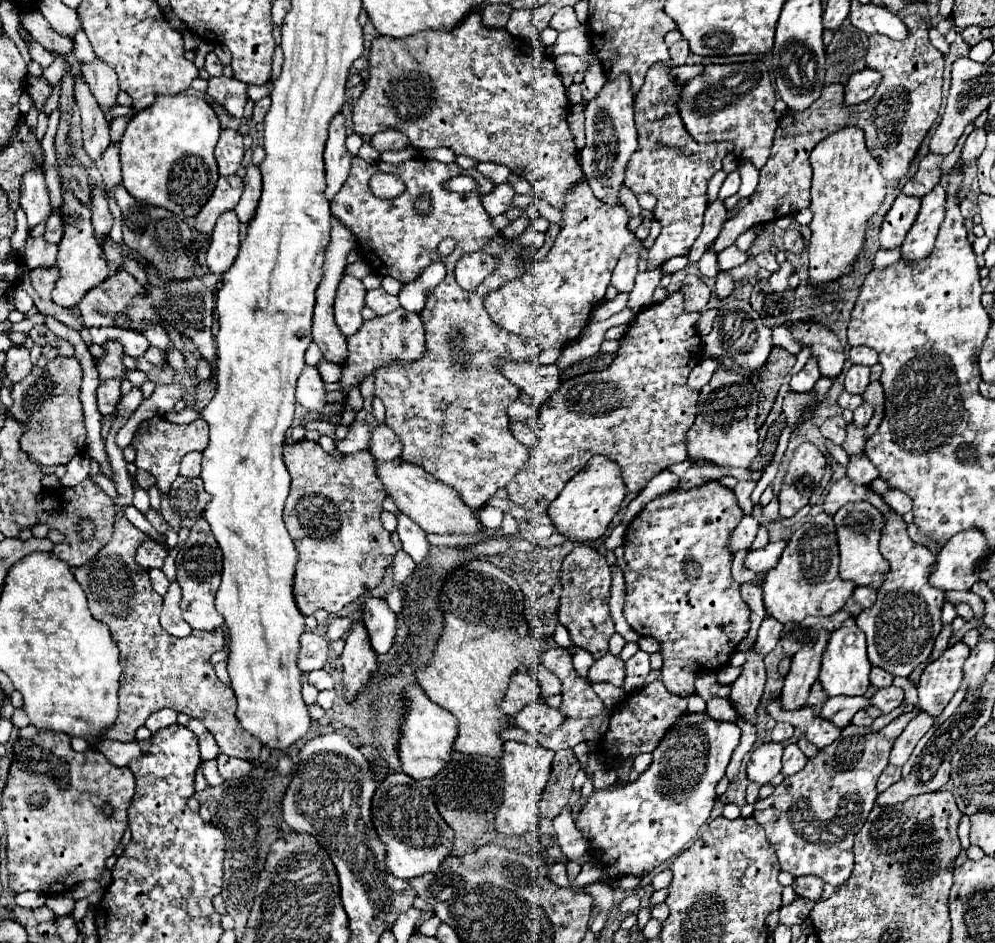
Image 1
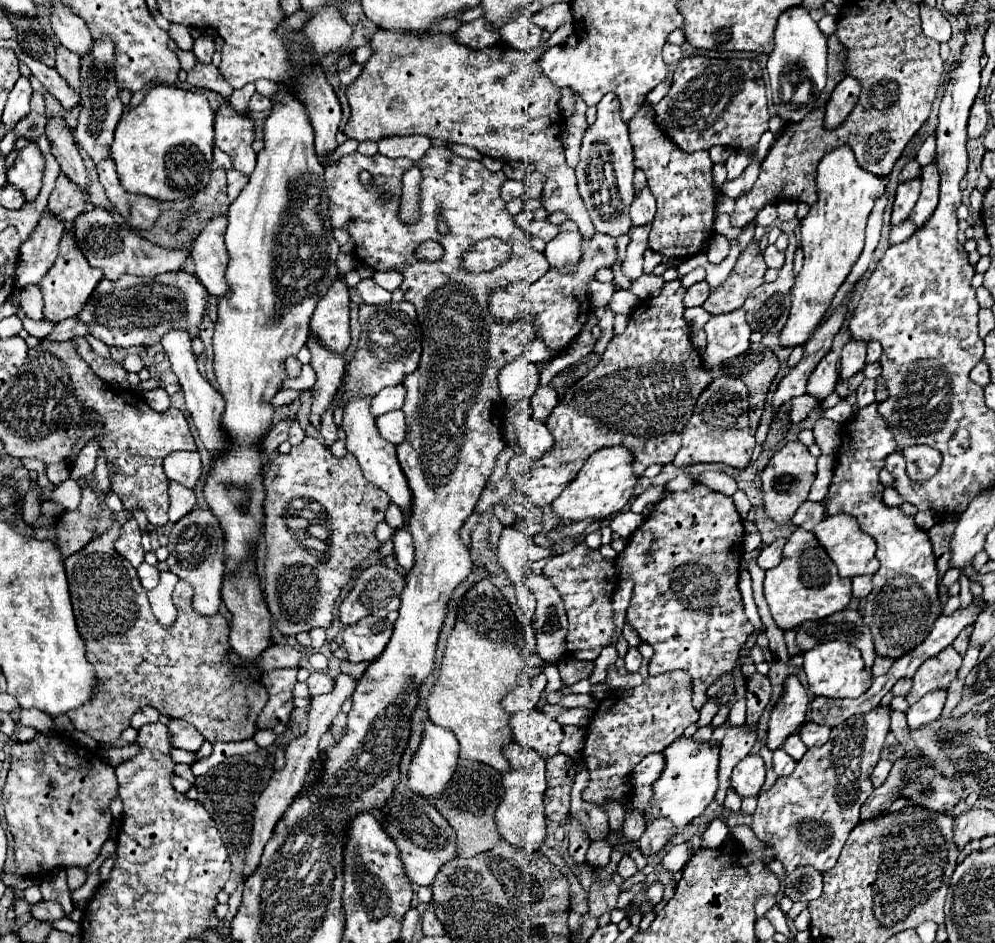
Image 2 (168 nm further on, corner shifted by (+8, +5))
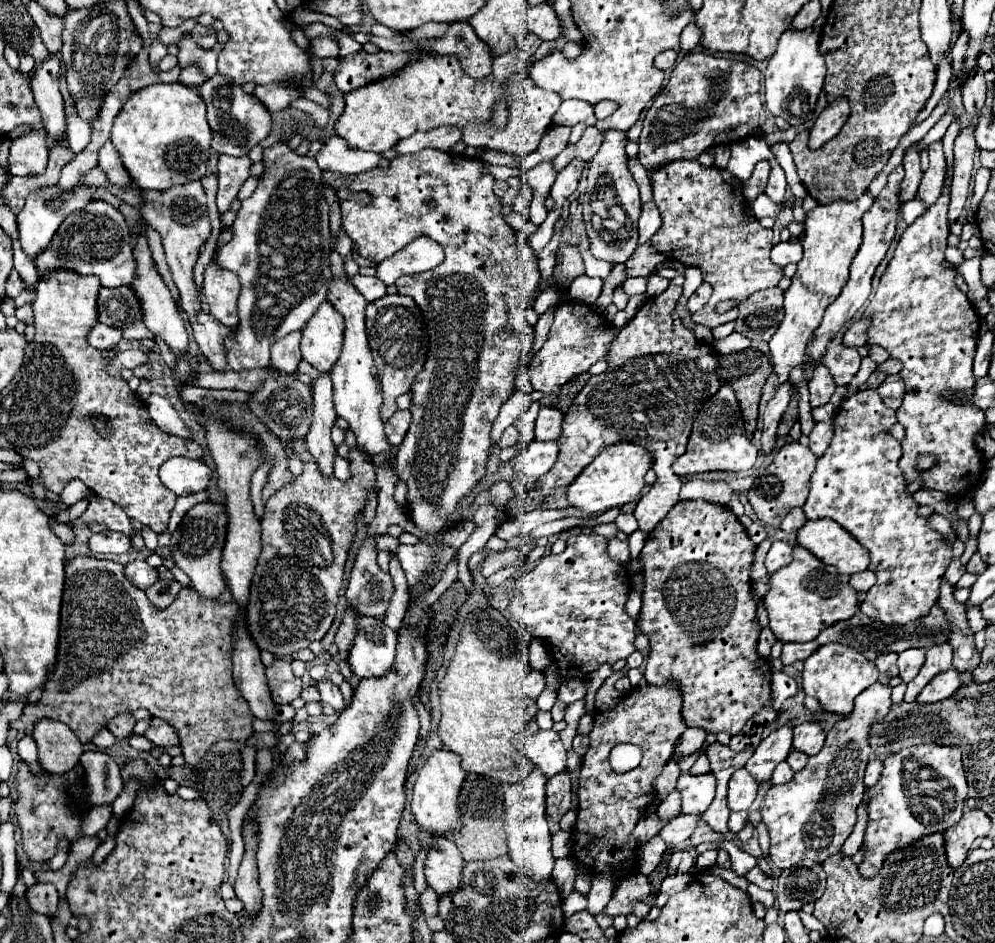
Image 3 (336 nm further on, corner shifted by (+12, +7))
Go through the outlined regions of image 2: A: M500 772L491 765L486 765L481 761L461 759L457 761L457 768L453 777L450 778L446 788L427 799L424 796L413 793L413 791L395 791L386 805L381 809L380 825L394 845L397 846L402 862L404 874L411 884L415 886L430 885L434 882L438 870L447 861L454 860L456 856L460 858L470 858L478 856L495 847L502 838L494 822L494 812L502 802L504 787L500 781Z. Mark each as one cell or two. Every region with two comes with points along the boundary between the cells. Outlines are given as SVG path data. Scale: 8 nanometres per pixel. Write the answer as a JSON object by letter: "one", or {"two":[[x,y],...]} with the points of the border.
{"A":{"two":[[429,799],[428,801],[455,832],[457,855]]}}

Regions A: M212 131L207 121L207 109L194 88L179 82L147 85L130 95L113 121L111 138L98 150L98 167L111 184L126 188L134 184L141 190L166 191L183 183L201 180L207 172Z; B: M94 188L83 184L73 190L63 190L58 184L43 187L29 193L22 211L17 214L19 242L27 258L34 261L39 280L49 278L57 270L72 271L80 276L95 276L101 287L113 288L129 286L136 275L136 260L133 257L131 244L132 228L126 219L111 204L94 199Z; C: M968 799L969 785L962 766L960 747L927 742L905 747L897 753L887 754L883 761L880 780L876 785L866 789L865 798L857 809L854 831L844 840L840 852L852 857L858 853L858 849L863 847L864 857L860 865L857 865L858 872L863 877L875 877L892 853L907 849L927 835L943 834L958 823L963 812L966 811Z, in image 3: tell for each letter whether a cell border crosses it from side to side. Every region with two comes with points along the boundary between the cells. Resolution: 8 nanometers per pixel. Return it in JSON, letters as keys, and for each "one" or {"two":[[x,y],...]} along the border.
{"A":{"two":[[111,138],[110,141],[117,151],[132,183]]},"B":{"two":[[94,200],[77,210],[73,210],[57,227],[45,249],[33,260]]},"C":{"two":[[863,801],[866,807],[866,823],[862,846]]}}

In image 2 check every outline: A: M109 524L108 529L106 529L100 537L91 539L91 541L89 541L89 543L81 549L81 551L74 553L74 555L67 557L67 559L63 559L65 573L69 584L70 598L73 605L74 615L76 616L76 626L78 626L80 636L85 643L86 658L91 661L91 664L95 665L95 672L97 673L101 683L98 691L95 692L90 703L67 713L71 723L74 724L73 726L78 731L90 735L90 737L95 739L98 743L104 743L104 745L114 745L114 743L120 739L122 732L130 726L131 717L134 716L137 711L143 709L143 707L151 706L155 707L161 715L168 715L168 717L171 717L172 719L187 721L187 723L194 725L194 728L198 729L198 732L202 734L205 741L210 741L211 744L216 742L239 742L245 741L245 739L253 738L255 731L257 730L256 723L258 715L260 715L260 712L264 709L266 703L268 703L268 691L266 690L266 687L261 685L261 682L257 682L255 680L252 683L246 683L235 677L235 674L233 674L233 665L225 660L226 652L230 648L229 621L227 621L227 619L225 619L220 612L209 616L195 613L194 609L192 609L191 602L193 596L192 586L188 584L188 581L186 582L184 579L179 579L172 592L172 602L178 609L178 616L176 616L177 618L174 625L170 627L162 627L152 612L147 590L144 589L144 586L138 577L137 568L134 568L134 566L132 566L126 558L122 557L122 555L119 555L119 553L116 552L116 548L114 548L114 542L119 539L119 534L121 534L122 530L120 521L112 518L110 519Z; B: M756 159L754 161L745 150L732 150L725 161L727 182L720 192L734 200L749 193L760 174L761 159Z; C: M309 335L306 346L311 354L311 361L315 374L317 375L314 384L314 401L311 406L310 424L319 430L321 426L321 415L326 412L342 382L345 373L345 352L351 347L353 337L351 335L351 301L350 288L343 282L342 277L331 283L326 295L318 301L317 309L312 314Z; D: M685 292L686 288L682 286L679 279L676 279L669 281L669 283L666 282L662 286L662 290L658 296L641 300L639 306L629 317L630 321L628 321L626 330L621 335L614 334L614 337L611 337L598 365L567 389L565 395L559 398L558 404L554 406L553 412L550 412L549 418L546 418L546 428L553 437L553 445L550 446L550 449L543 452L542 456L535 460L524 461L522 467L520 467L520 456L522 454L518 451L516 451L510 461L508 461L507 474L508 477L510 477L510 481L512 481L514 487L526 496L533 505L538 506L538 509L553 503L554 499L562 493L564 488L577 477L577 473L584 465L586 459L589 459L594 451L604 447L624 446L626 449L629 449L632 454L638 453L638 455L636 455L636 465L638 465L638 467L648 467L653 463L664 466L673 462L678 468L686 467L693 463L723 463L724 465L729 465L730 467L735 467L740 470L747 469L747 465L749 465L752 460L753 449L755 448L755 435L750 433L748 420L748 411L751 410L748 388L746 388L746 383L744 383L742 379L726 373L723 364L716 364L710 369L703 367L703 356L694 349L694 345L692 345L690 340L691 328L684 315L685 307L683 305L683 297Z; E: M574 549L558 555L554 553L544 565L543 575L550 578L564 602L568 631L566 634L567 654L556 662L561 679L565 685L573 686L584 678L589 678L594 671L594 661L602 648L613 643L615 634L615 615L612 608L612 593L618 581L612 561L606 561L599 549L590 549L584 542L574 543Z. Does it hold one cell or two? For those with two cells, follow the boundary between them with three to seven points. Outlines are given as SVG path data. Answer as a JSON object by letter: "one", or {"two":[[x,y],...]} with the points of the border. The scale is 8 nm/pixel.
{"A":"one","B":{"two":[[750,157],[745,169],[736,178],[727,182]]},"C":{"two":[[311,332],[332,351],[344,353]]},"D":{"two":[[709,369],[710,380],[697,396],[691,415],[680,431],[680,446],[673,461]]},"E":{"two":[[567,654],[575,659],[593,661]]}}

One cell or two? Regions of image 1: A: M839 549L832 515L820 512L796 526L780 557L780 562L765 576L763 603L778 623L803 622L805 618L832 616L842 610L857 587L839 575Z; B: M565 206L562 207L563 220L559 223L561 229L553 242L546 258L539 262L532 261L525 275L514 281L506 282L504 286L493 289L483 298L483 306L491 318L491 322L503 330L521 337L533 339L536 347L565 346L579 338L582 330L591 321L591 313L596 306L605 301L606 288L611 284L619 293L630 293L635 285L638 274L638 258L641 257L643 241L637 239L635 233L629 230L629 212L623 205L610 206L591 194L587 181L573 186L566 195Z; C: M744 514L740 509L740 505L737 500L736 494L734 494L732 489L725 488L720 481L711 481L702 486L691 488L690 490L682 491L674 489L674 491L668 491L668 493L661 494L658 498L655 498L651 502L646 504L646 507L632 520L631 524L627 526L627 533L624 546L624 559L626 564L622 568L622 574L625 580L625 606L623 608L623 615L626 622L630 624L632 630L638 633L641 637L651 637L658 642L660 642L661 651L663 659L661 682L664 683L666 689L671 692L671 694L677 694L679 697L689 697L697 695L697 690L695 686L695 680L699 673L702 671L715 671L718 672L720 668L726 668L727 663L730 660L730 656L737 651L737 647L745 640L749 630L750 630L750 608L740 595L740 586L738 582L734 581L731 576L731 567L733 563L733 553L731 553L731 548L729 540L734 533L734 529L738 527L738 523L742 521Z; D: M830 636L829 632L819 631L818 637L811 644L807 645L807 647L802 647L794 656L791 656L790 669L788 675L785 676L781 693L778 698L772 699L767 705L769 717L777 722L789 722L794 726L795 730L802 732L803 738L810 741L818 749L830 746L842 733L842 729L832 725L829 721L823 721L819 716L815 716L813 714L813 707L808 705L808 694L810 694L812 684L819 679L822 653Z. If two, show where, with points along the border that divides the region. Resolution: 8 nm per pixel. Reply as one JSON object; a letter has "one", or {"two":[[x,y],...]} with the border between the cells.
{"A":"one","B":{"two":[[636,239],[617,259],[611,273],[611,283]]},"C":"one","D":{"two":[[778,698],[780,705],[784,709],[798,709],[807,705]]}}

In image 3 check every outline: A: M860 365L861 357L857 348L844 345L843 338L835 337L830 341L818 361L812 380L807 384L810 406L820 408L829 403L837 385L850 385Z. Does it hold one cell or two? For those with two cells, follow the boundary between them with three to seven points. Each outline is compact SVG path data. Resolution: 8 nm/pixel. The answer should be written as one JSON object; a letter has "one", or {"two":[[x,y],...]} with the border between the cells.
{"A":{"two":[[818,365],[823,365],[826,368],[836,386]]}}

